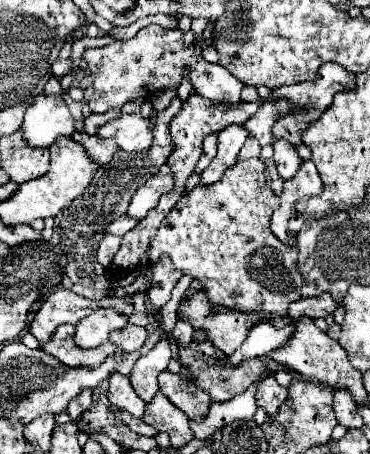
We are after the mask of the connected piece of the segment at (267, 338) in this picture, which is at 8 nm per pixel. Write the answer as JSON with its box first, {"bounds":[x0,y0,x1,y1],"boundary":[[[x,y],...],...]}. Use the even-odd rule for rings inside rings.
{"bounds":[224,323,294,367],"boundary":[[[260,323],[260,325],[256,325],[256,327],[250,329],[250,333],[248,333],[246,341],[242,343],[242,347],[236,349],[236,353],[228,355],[224,363],[230,365],[230,367],[236,367],[244,359],[266,357],[270,351],[282,347],[290,339],[292,331],[294,331],[292,325],[288,325],[284,329],[276,329],[270,323]]]}

